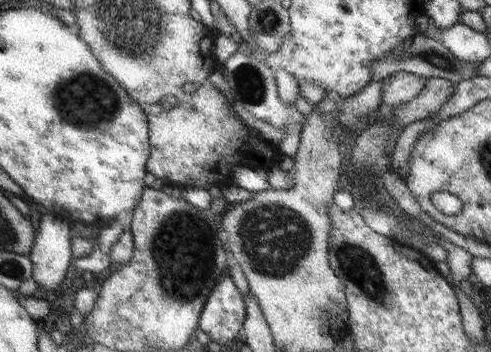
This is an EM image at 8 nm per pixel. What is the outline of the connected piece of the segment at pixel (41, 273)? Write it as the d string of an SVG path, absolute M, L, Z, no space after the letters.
M46 213L40 220L34 249L29 255L34 263L32 280L46 291L43 296L49 298L52 298L49 290L56 290L62 284L74 259L70 227L52 214Z

